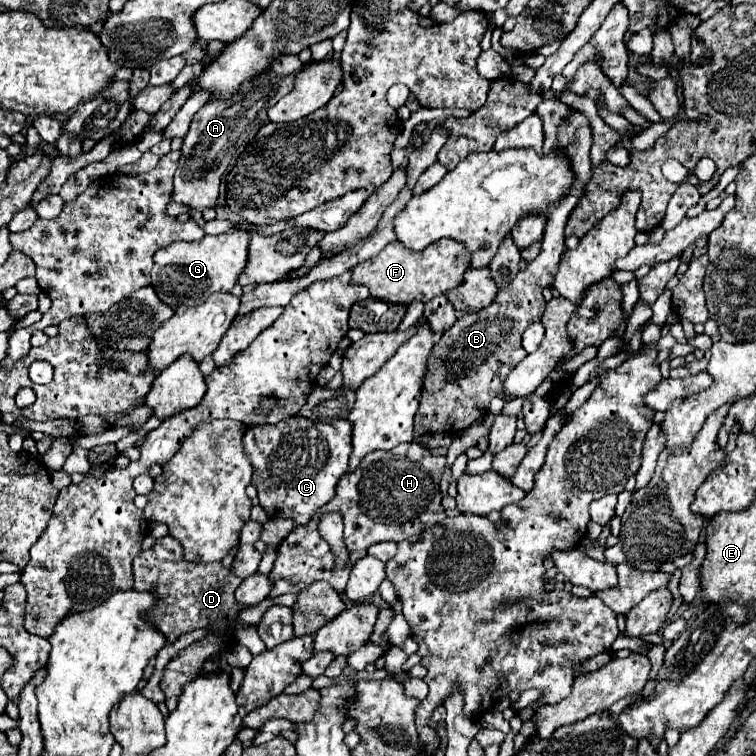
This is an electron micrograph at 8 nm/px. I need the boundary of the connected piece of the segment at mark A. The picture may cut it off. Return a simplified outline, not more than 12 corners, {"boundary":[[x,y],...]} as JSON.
{"boundary":[[272,71],[192,119],[172,201],[216,205],[242,139],[294,87]]}

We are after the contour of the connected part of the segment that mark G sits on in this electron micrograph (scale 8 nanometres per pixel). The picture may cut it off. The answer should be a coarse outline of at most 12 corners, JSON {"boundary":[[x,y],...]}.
{"boundary":[[246,231],[158,249],[152,287],[170,307],[230,291]]}

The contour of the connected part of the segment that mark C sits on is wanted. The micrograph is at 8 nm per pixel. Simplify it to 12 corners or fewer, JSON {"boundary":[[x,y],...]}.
{"boundary":[[352,423],[242,439],[268,515],[306,525],[348,471]]}

